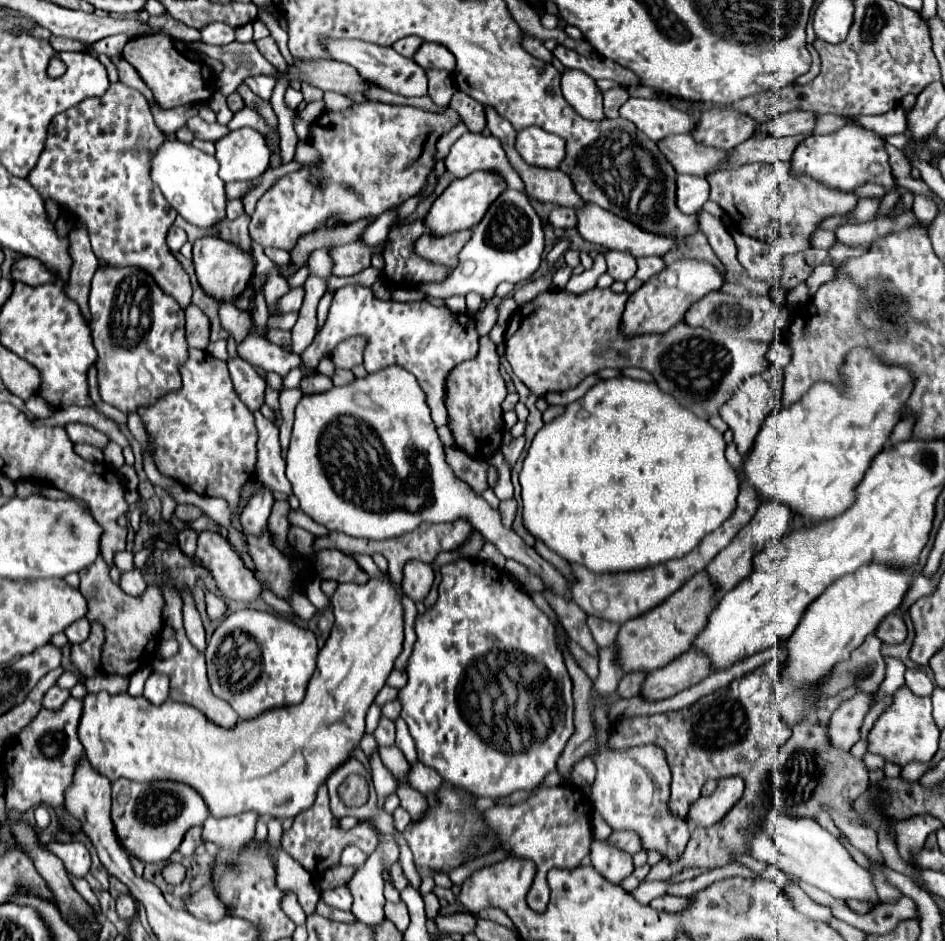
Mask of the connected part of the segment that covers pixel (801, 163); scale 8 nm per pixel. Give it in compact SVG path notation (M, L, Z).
M847 124L839 128L837 132L825 134L825 136L809 136L799 144L791 158L791 172L793 174L807 174L831 188L839 188L845 192L851 192L853 188L875 182L881 186L893 186L893 174L891 166L887 162L887 150L885 150L885 138L879 136L873 130Z

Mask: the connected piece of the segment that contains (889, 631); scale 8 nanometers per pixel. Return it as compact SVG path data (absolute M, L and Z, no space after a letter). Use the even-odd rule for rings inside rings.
M895 614L887 616L875 630L875 636L885 644L901 644L907 638L907 628L905 628L903 618Z

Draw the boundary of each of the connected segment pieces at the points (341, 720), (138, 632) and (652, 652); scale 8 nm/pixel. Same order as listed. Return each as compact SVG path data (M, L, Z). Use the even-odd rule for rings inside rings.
M381 572L381 576L369 578L365 584L339 584L337 592L333 594L331 602L333 602L333 614L335 614L335 624L331 630L331 636L327 638L323 650L319 652L317 658L317 670L313 674L313 678L309 680L307 686L307 696L301 704L297 706L285 706L285 708L277 708L277 710L269 710L263 712L259 718L255 720L239 720L239 724L233 730L221 730L217 724L211 724L211 720L207 720L203 714L199 714L195 708L191 708L189 704L179 704L175 700L167 700L161 706L151 706L147 698L133 698L129 694L109 694L109 692L99 692L99 694L87 694L83 700L83 714L81 714L81 722L79 722L79 740L85 748L85 756L91 762L91 766L107 776L111 782L115 782L117 778L129 778L129 780L139 780L139 782L151 782L151 780L179 780L185 784L191 784L207 802L211 816L215 818L225 818L225 816L235 816L247 810L257 812L259 816L271 816L271 818L295 818L299 812L303 812L303 808L309 808L315 802L315 794L319 784L323 784L327 780L327 776L343 762L347 760L347 756L353 754L353 750L359 746L359 740L365 732L365 716L369 706L375 702L375 696L379 694L379 690L385 686L387 676L391 674L397 656L403 650L403 604L401 604L401 588L395 588L391 584L391 576L389 572Z
M99 560L91 568L83 568L81 576L81 594L87 600L87 620L99 622L105 628L105 642L101 646L101 672L105 674L133 674L151 664L157 652L159 634L165 626L163 620L163 592L151 584L147 586L141 598L127 596L117 584L109 578L109 566Z
M703 570L695 574L679 592L675 592L675 596L659 604L659 608L653 608L651 612L645 612L635 620L627 620L627 624L621 624L621 630L617 634L619 664L625 668L625 672L633 670L651 672L663 668L665 664L669 664L671 660L675 660L693 646L693 640L707 626L709 614L713 612L715 604L717 604L715 584L711 588L711 578ZM709 594L713 596L709 598Z

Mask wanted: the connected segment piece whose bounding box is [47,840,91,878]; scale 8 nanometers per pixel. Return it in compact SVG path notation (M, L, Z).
M51 842L47 846L53 854L57 854L63 864L65 864L65 870L77 878L83 878L87 872L89 872L89 866L91 866L91 856L89 856L89 850L83 842L67 842L67 844L59 844L59 842Z

